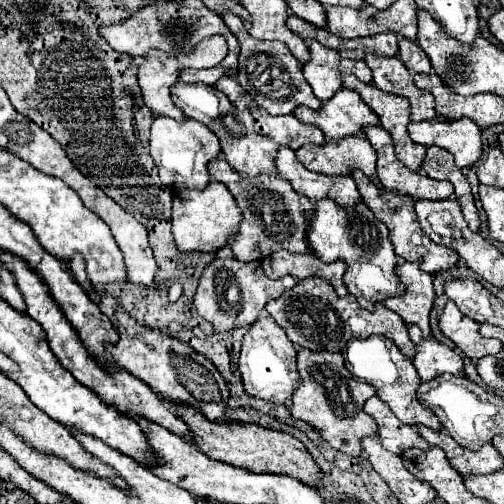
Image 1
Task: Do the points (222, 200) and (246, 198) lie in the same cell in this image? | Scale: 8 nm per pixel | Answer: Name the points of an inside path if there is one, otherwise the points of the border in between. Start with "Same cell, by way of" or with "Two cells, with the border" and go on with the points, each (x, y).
Two cells, with the border (210, 180), (225, 185), (240, 209), (239, 226), (229, 235), (227, 246)

